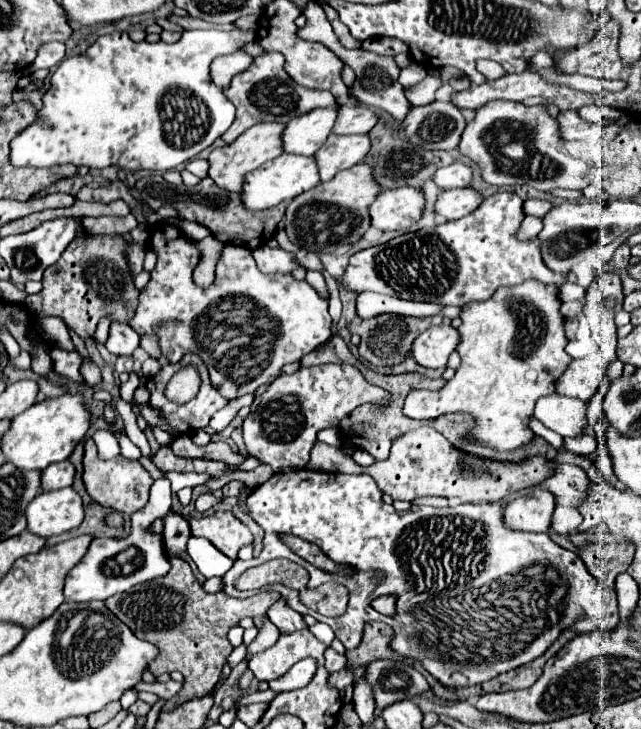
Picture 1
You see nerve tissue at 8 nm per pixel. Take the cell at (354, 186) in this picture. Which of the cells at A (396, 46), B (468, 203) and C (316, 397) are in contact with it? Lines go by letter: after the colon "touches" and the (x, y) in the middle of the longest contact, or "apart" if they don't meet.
A: apart
B: apart
C: apart

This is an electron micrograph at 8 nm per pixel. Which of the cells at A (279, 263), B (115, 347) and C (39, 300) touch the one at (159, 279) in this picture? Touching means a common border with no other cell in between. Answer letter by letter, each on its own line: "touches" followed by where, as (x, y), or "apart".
A: touches (263, 271)
B: touches (133, 329)
C: touches (136, 306)

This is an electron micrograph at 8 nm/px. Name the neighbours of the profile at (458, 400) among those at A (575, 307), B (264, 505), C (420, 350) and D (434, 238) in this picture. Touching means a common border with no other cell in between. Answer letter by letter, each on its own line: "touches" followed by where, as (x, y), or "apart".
A: touches (559, 309)
B: apart
C: touches (459, 339)
D: touches (510, 288)

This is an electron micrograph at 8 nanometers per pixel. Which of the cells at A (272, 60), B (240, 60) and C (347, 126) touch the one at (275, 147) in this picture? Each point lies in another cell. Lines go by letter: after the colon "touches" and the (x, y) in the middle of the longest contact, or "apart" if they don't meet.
A: touches (254, 125)
B: apart
C: apart

